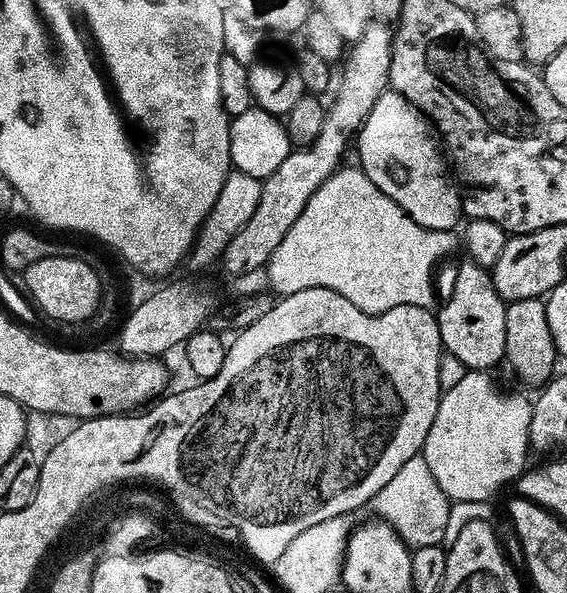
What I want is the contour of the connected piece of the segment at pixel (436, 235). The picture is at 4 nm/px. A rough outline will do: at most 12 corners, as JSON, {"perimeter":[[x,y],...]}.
{"perimeter":[[341,166],[266,264],[371,315],[431,308],[458,247]]}

